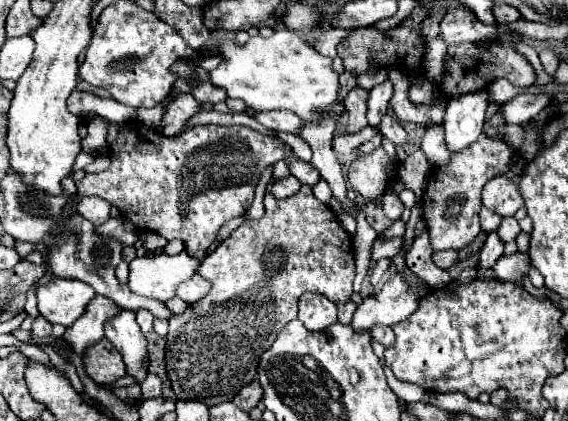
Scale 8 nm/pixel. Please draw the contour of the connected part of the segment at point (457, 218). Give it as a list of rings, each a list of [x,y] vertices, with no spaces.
[[[481,134],[477,142],[473,142],[459,154],[451,154],[447,164],[437,166],[431,172],[429,184],[423,192],[423,218],[435,252],[451,248],[461,250],[475,240],[475,236],[481,232],[479,226],[481,190],[487,180],[501,176],[509,170],[509,164],[515,160],[515,154],[517,152],[505,140]]]

